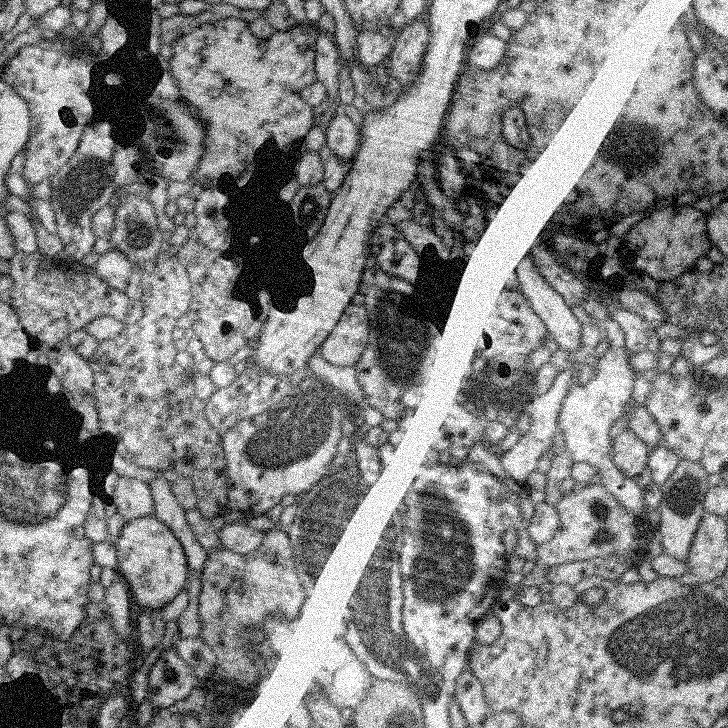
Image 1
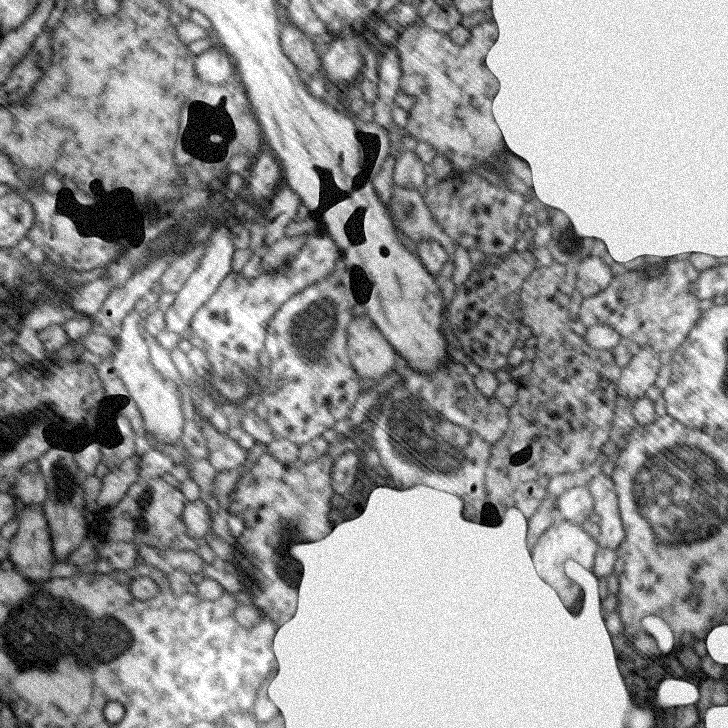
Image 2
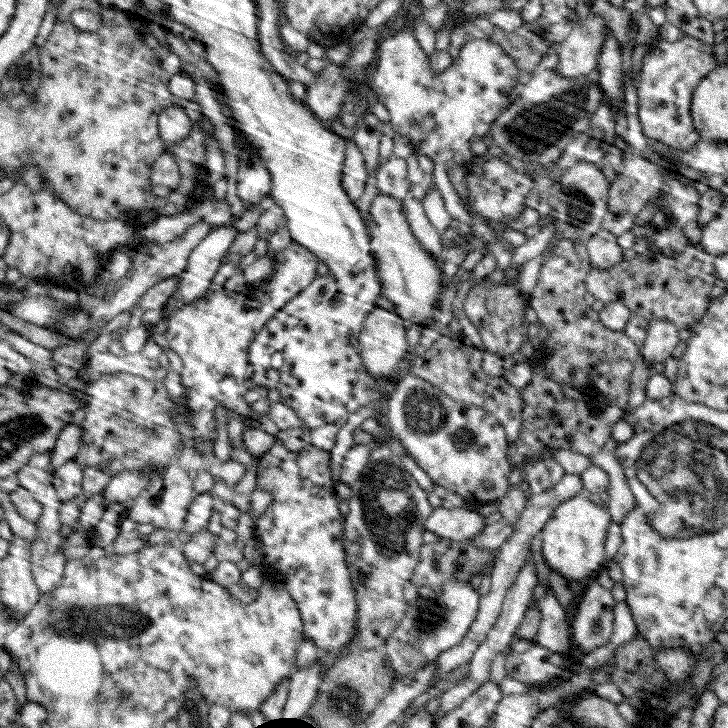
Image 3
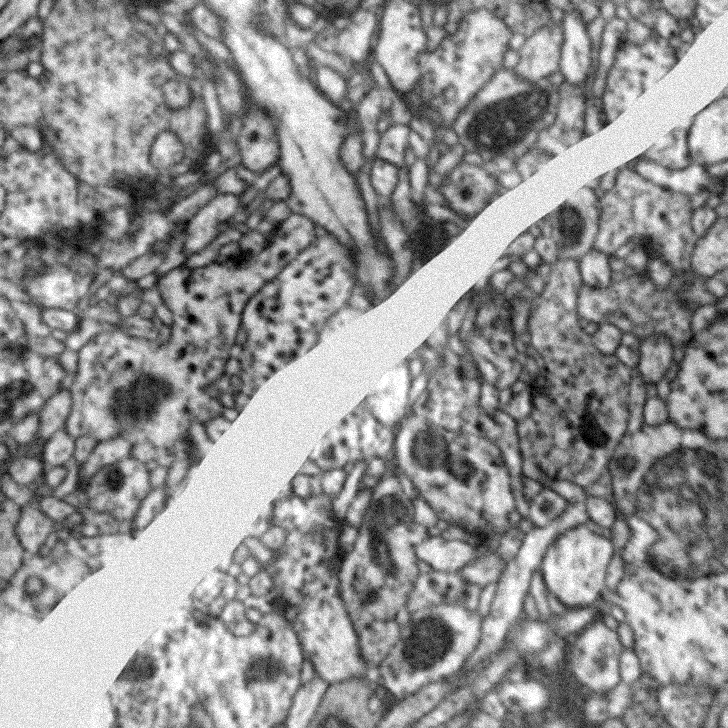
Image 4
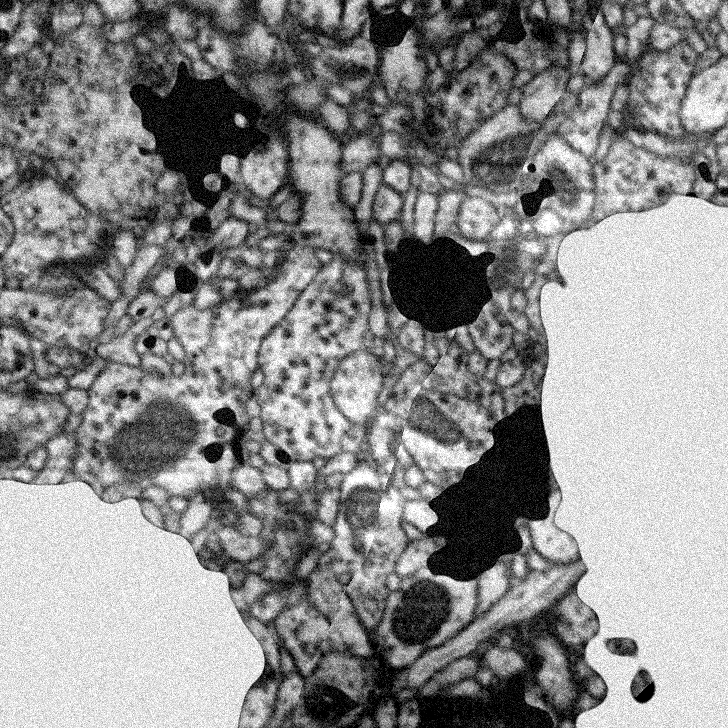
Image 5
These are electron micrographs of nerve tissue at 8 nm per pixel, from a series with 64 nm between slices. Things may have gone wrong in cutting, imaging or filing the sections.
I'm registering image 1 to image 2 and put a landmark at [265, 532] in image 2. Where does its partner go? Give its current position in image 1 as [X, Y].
[475, 540]

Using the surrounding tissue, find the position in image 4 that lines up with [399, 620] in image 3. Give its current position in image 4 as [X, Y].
[396, 648]

